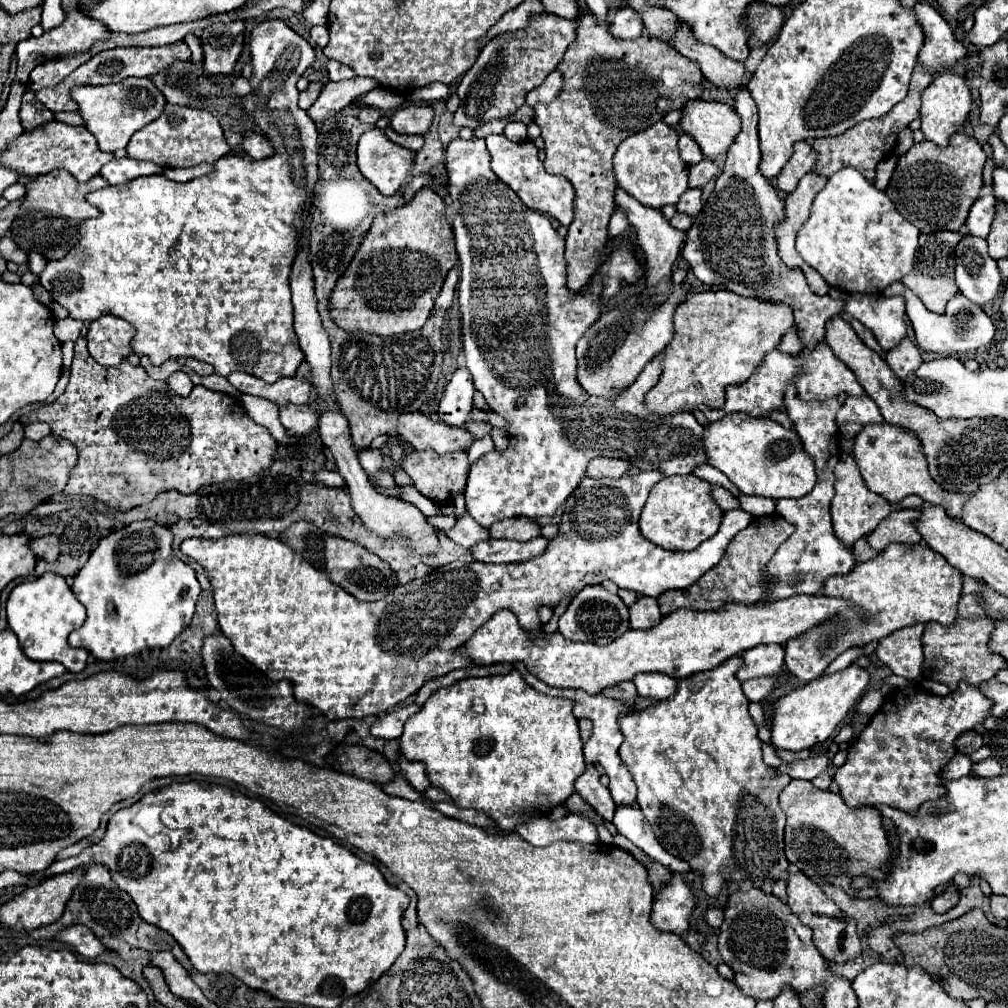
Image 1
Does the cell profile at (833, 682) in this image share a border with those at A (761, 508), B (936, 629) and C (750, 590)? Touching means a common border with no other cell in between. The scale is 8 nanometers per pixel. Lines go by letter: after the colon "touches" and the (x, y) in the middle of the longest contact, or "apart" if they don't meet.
A: apart
B: apart
C: apart

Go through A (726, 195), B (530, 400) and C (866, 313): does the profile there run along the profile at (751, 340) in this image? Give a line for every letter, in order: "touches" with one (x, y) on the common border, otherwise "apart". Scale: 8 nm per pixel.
A: touches (765, 300)
B: touches (652, 387)
C: apart

